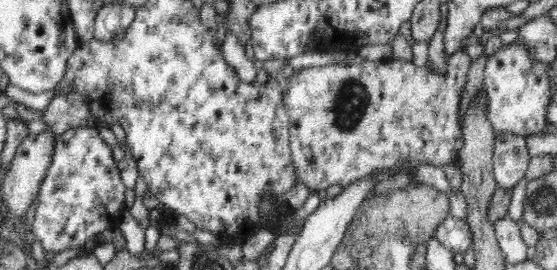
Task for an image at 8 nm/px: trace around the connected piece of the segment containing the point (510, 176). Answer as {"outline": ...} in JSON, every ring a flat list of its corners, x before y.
{"outline":[[513,133,496,134,492,165,498,187,511,189,525,176,531,160,525,139]]}

